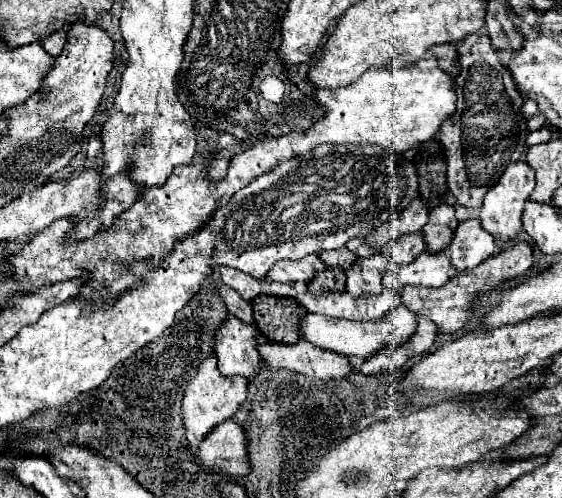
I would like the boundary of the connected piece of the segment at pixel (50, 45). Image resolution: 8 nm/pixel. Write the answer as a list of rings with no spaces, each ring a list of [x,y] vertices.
[[[58,32],[58,34],[52,34],[52,36],[44,38],[42,40],[42,46],[44,46],[44,50],[48,54],[58,56],[62,52],[62,48],[64,48],[64,42],[66,42],[66,32]]]

